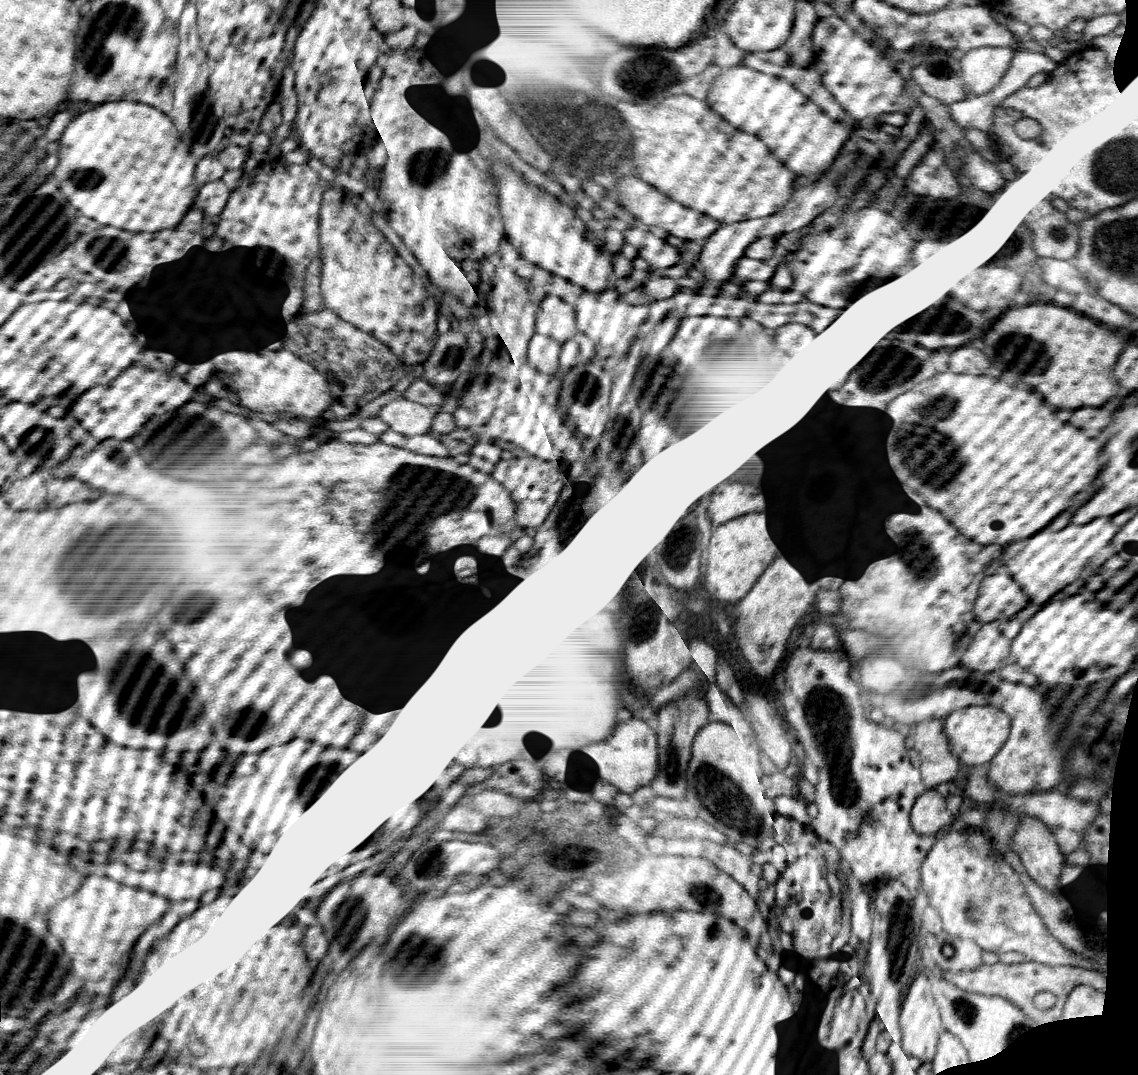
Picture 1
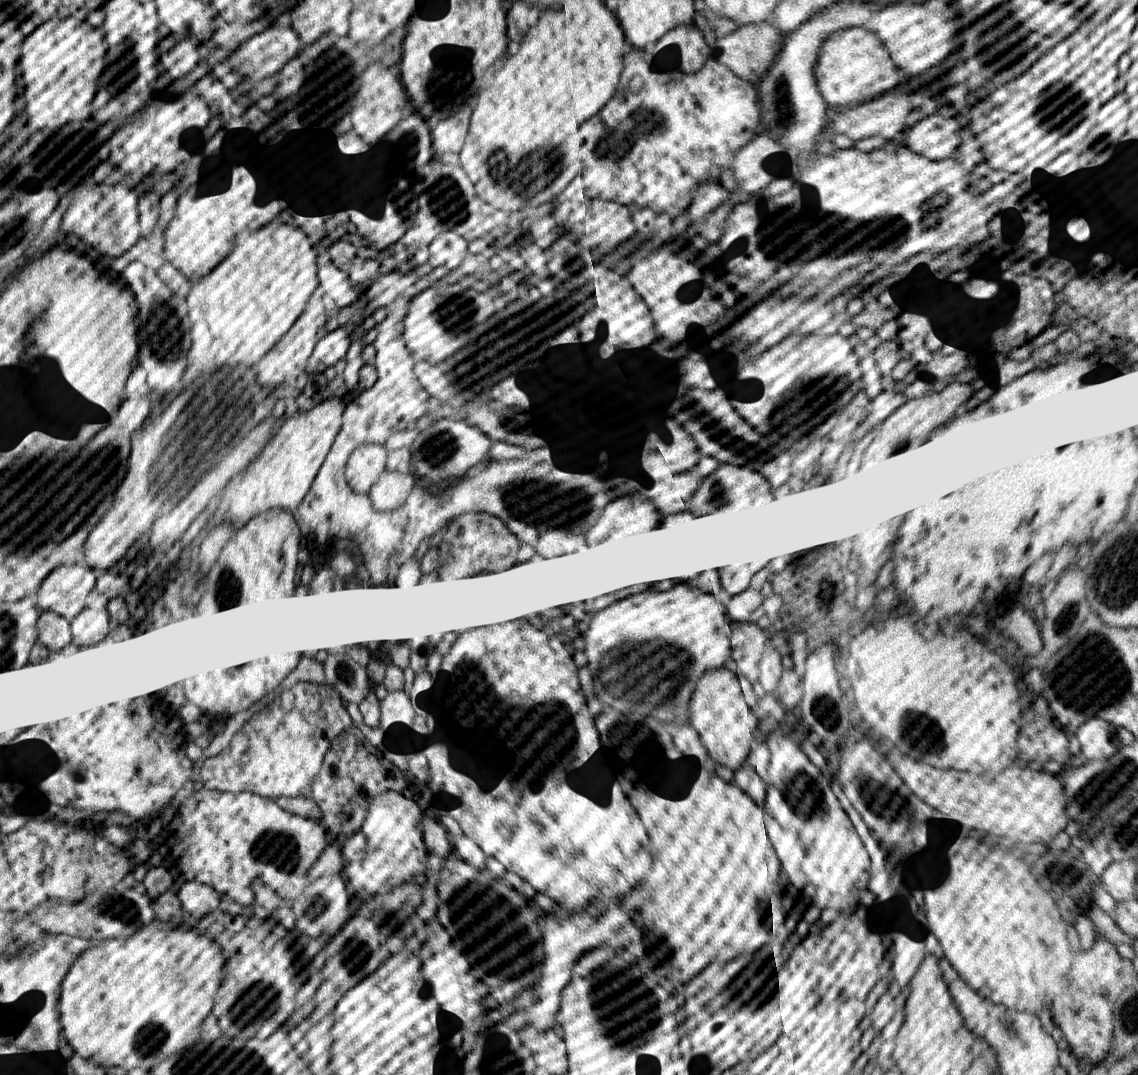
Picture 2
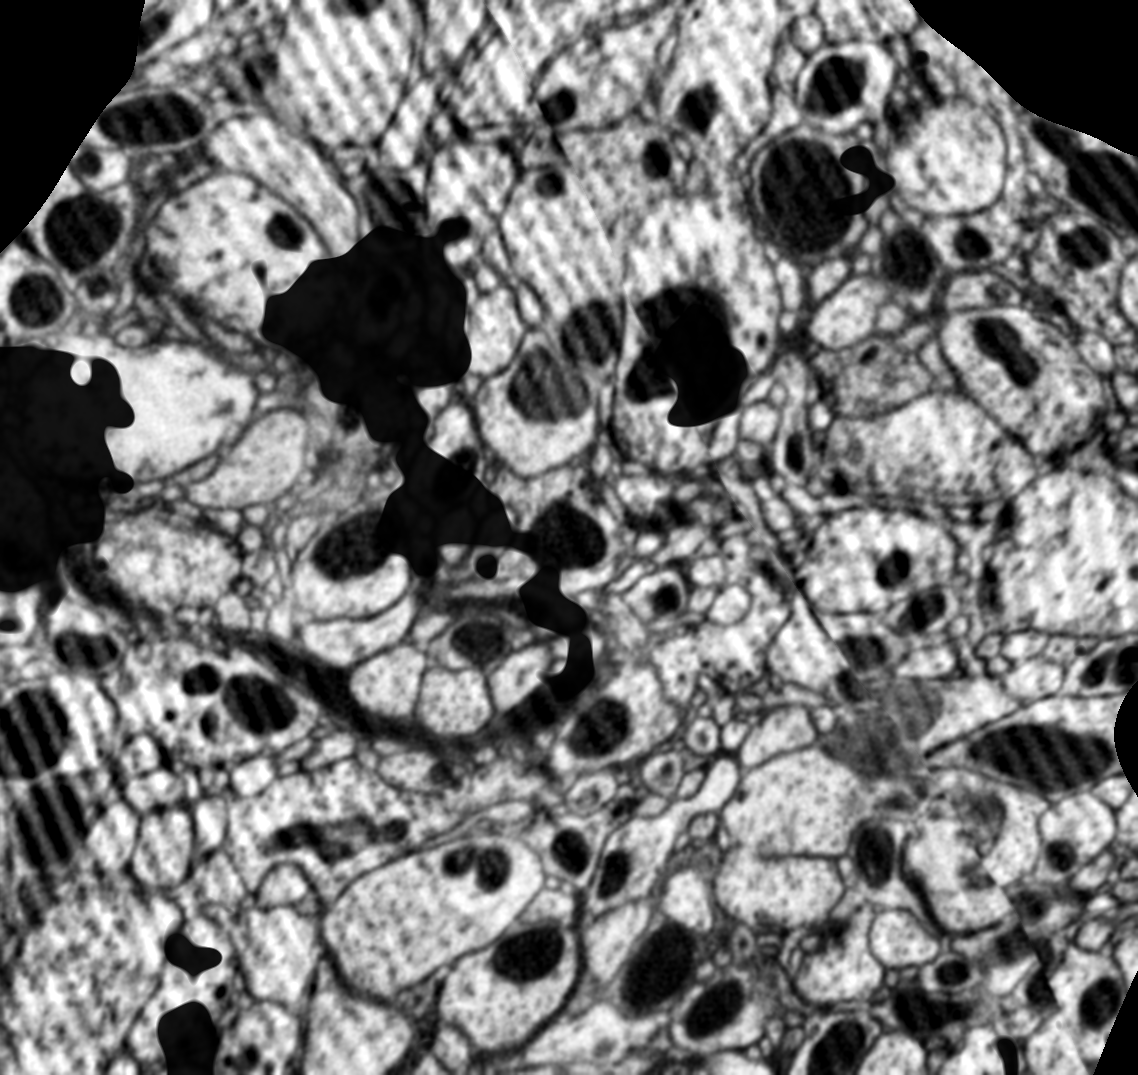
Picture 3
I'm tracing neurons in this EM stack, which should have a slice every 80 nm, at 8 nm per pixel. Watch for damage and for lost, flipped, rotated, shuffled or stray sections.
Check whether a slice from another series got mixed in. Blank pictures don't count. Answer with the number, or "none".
none

